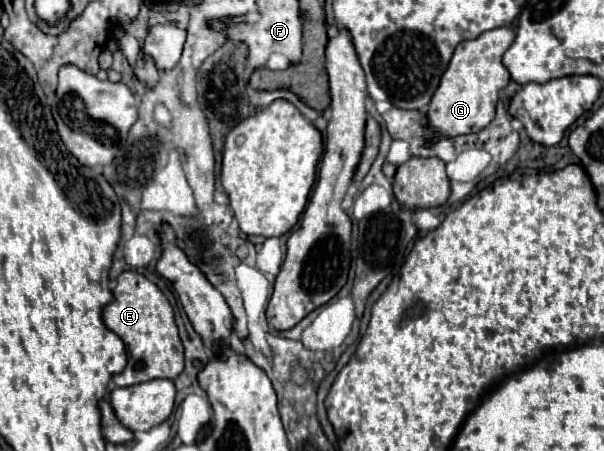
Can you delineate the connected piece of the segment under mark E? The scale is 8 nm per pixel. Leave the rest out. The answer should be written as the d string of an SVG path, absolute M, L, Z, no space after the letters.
M135 270L121 272L113 290L113 302L103 308L103 322L127 348L127 366L113 376L117 386L133 386L155 378L177 378L183 372L183 346L177 334L173 308L163 292Z

